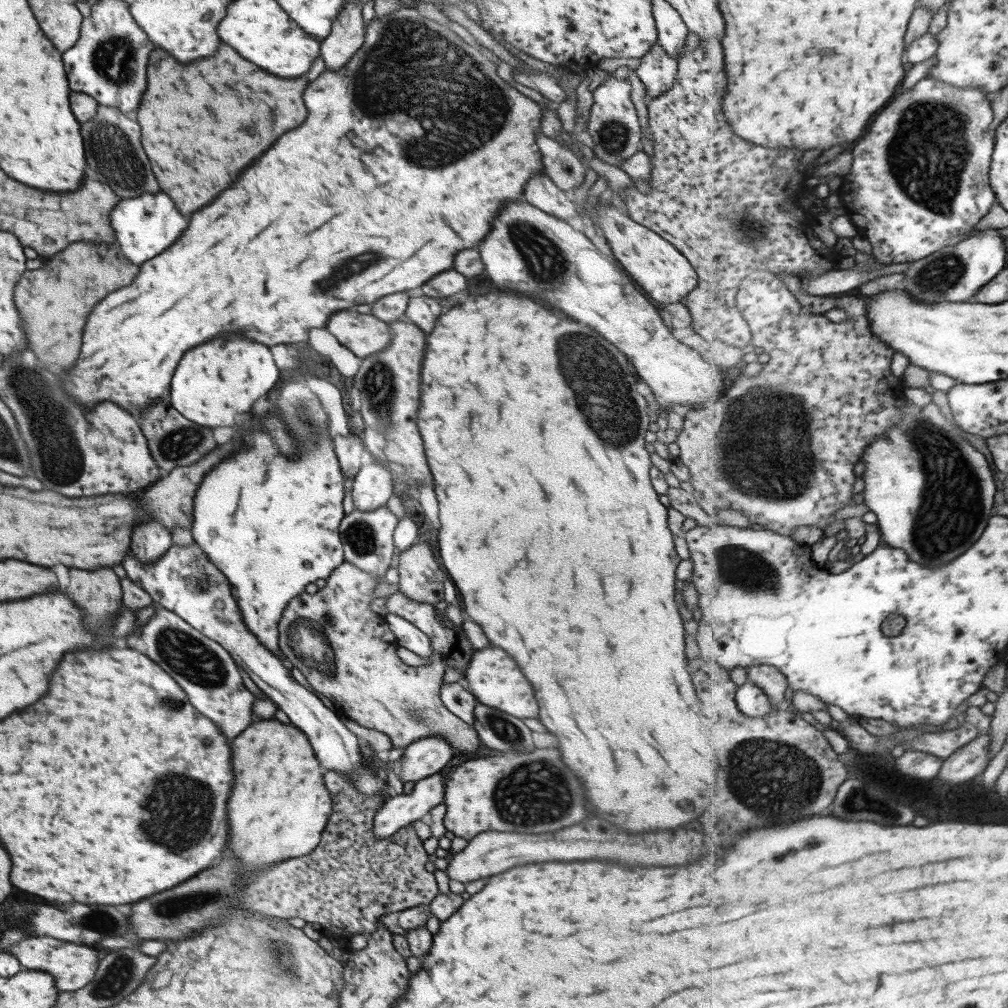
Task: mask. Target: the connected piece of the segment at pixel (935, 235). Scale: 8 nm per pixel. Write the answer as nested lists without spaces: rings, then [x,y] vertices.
[[[925,77],[915,84],[912,89],[903,92],[899,98],[895,98],[895,102],[891,106],[887,106],[887,110],[883,110],[883,114],[871,124],[871,130],[868,130],[867,136],[852,145],[853,166],[850,174],[842,178],[843,181],[838,194],[846,210],[845,214],[852,217],[852,221],[859,228],[859,232],[871,240],[871,244],[873,244],[871,254],[875,254],[879,258],[879,262],[884,264],[913,263],[930,257],[934,252],[949,247],[951,238],[969,234],[975,228],[975,224],[979,224],[981,218],[989,214],[993,204],[997,202],[997,196],[995,196],[989,180],[991,154],[993,154],[993,146],[995,146],[995,135],[991,134],[989,130],[993,121],[992,96],[988,95],[985,89],[978,89],[977,87],[962,89],[936,78]]]

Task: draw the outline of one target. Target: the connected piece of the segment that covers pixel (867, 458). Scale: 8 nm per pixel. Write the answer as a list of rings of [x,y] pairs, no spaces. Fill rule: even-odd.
[[[906,401],[904,417],[893,425],[886,437],[881,437],[863,455],[864,502],[868,511],[877,516],[883,543],[907,550],[920,565],[937,568],[965,554],[981,538],[991,520],[997,498],[997,484],[987,458],[967,440],[964,430],[953,418],[945,416],[944,408],[930,405],[921,408]]]

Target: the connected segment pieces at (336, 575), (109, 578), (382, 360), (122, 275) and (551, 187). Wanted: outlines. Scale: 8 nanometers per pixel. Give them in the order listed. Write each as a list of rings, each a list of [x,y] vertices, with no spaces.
[[[343,561],[326,578],[322,588],[313,594],[303,591],[285,605],[278,622],[278,648],[281,657],[298,668],[306,682],[318,693],[340,717],[347,717],[363,728],[371,728],[386,734],[395,748],[405,748],[418,738],[426,736],[443,737],[452,746],[454,754],[466,754],[473,758],[479,739],[477,733],[466,722],[451,714],[439,698],[440,684],[445,665],[441,659],[432,656],[431,664],[405,666],[395,653],[398,645],[381,615],[371,611],[369,602],[373,600],[373,590],[383,581],[383,576],[375,577],[364,573],[350,562]]]
[[[69,568],[69,584],[63,590],[81,608],[91,634],[103,634],[113,614],[122,606],[120,579],[109,568],[75,570]]]
[[[402,319],[388,322],[390,341],[378,353],[364,356],[353,377],[352,386],[359,390],[359,413],[365,426],[378,432],[385,441],[381,451],[384,462],[395,462],[402,466],[409,489],[413,491],[419,480],[431,480],[425,464],[421,438],[415,426],[415,412],[419,404],[419,362],[423,356],[424,332],[413,323]]]
[[[72,242],[62,251],[44,258],[41,267],[37,270],[25,270],[23,276],[19,278],[19,282],[15,284],[13,302],[15,302],[15,308],[19,310],[18,314],[26,340],[26,348],[32,350],[44,366],[55,366],[59,370],[71,368],[73,362],[77,360],[77,354],[79,354],[81,332],[83,332],[83,326],[85,326],[85,318],[91,312],[89,308],[93,308],[95,302],[105,298],[107,292],[117,290],[119,286],[129,286],[138,273],[139,267],[139,265],[131,264],[121,254],[117,242],[105,244]]]
[[[545,172],[531,176],[524,189],[524,202],[535,206],[545,214],[550,214],[564,221],[577,215],[576,206],[570,197],[570,193],[563,192],[555,187],[555,184],[546,176]]]

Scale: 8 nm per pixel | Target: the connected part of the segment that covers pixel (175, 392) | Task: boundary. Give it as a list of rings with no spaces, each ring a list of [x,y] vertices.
[[[227,334],[227,338],[213,338],[183,354],[173,370],[169,402],[179,414],[199,426],[208,429],[231,426],[233,414],[249,412],[253,402],[265,396],[277,380],[279,370],[273,364],[267,346],[245,340],[239,334]]]

